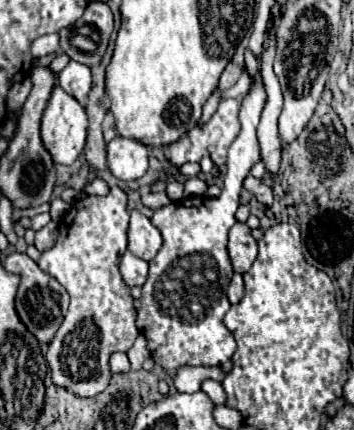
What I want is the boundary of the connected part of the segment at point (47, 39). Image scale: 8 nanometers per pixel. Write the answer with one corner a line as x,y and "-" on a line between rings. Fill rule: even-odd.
59,34
39,36
31,46
33,56
45,56
45,54
51,54
51,52
59,52

